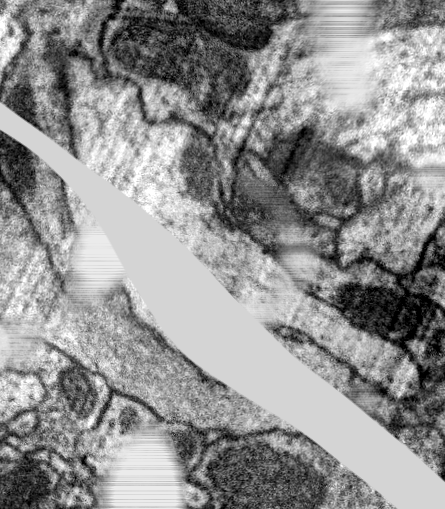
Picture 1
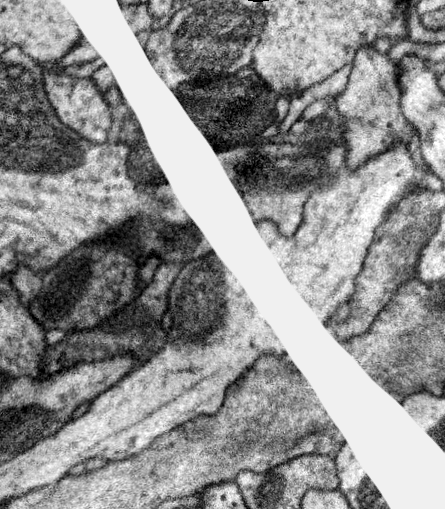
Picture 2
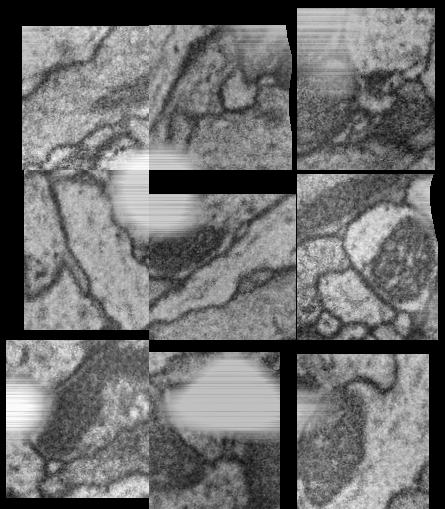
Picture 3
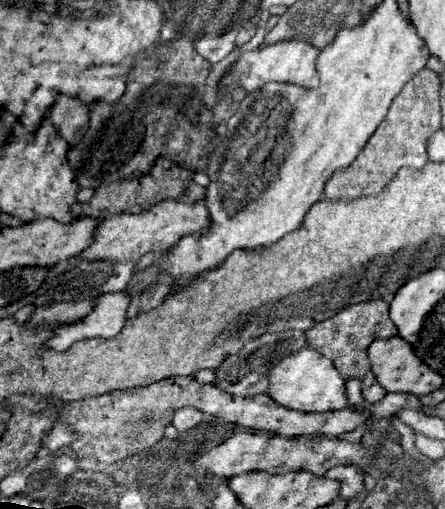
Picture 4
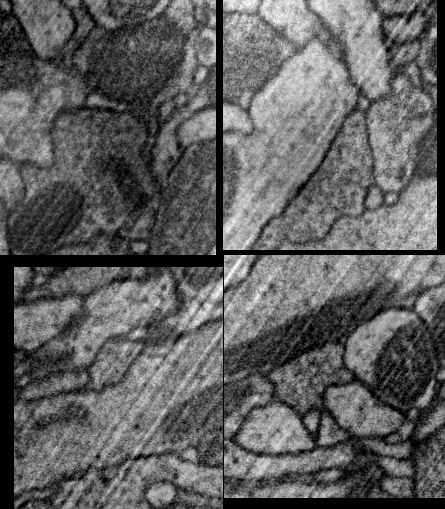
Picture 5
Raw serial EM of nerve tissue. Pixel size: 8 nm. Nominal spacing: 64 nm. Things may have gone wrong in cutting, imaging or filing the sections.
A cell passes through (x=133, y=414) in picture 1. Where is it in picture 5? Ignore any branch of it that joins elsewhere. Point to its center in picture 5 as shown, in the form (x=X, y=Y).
(x=275, y=429)

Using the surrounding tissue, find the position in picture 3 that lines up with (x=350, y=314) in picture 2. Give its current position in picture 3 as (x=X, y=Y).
(x=161, y=145)

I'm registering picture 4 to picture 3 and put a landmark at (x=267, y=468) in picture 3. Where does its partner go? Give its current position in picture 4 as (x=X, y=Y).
(x=192, y=7)

